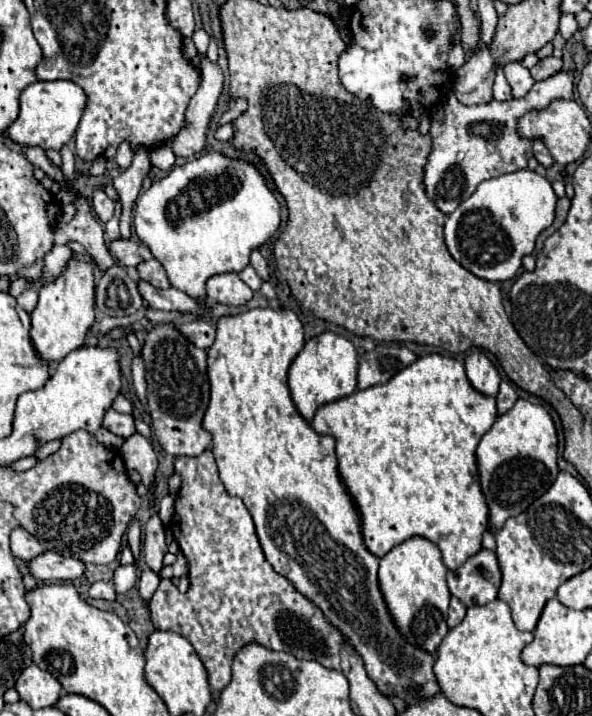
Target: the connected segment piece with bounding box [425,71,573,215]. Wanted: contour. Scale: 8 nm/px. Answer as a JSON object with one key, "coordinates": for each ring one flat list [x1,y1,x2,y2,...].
{"coordinates":[[561,71,545,81,533,85,533,89,523,99,511,101,491,101,487,105,461,105,453,93,445,99,445,123,431,123,433,151,425,165,425,187,427,195,435,205,449,215,457,205,473,195,477,185,485,179,493,179,505,173,521,171,531,159,531,141,521,139,515,131,517,119,531,109,543,109,553,99,571,99,573,97,573,77,567,71]]}

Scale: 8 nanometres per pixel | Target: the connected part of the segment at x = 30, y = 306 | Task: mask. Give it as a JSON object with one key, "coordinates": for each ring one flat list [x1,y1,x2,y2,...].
{"coordinates":[[25,289,25,293,21,293,21,295,17,297,17,303,19,303,27,313,31,313,31,311,35,309,35,305,37,305,37,293,31,291,31,289]]}

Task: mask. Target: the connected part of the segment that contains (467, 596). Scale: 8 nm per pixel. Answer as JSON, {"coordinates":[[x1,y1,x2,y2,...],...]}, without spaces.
{"coordinates":[[481,549,459,569,447,573,447,585,451,595,455,595,465,607,491,603,497,599,501,585,497,555,489,549]]}

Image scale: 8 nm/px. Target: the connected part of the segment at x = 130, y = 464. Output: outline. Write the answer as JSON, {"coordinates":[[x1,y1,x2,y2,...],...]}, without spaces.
{"coordinates":[[135,433,129,439,125,439,125,445,121,447,121,457,125,461,125,469,137,471,141,475,143,485,151,489,157,471,157,457,151,443,143,435]]}

